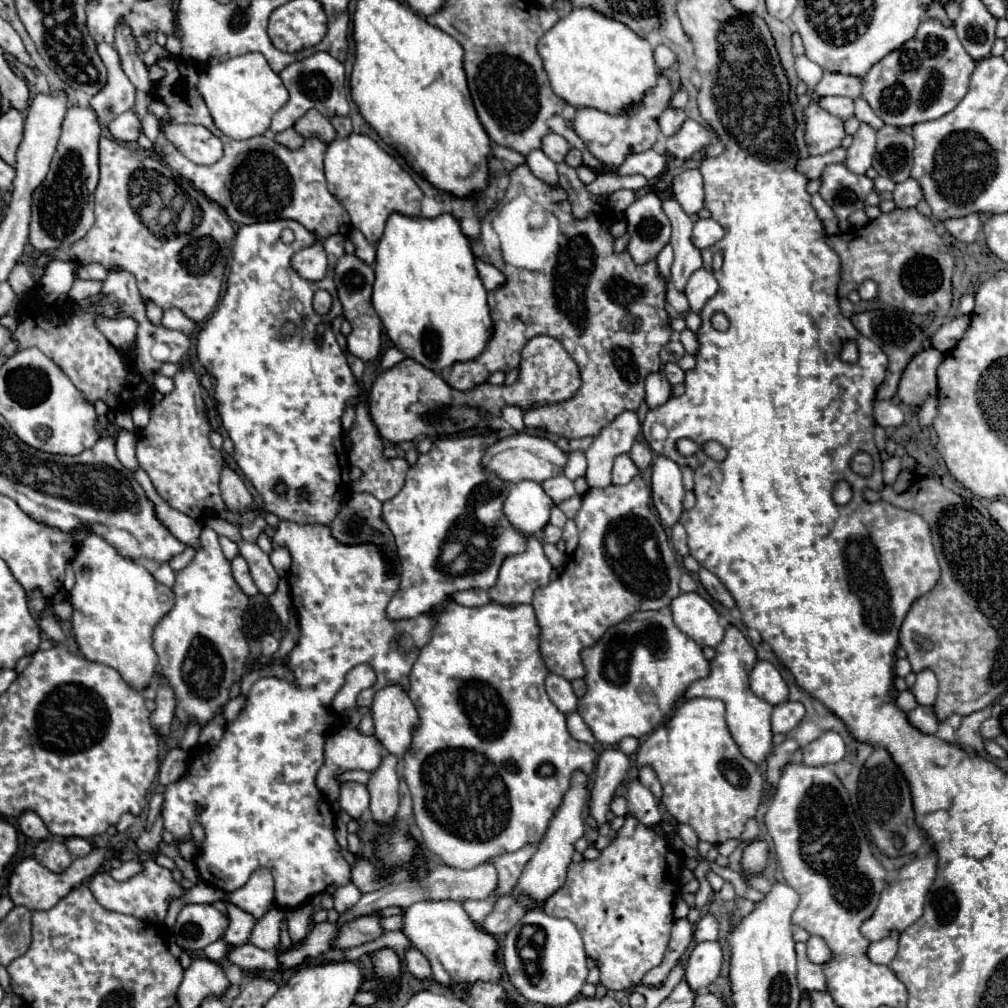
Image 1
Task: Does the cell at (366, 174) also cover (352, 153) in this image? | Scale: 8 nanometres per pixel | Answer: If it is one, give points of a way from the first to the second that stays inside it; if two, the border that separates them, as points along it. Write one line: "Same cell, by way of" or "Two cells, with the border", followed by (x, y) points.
Same cell, by way of (364, 163)

